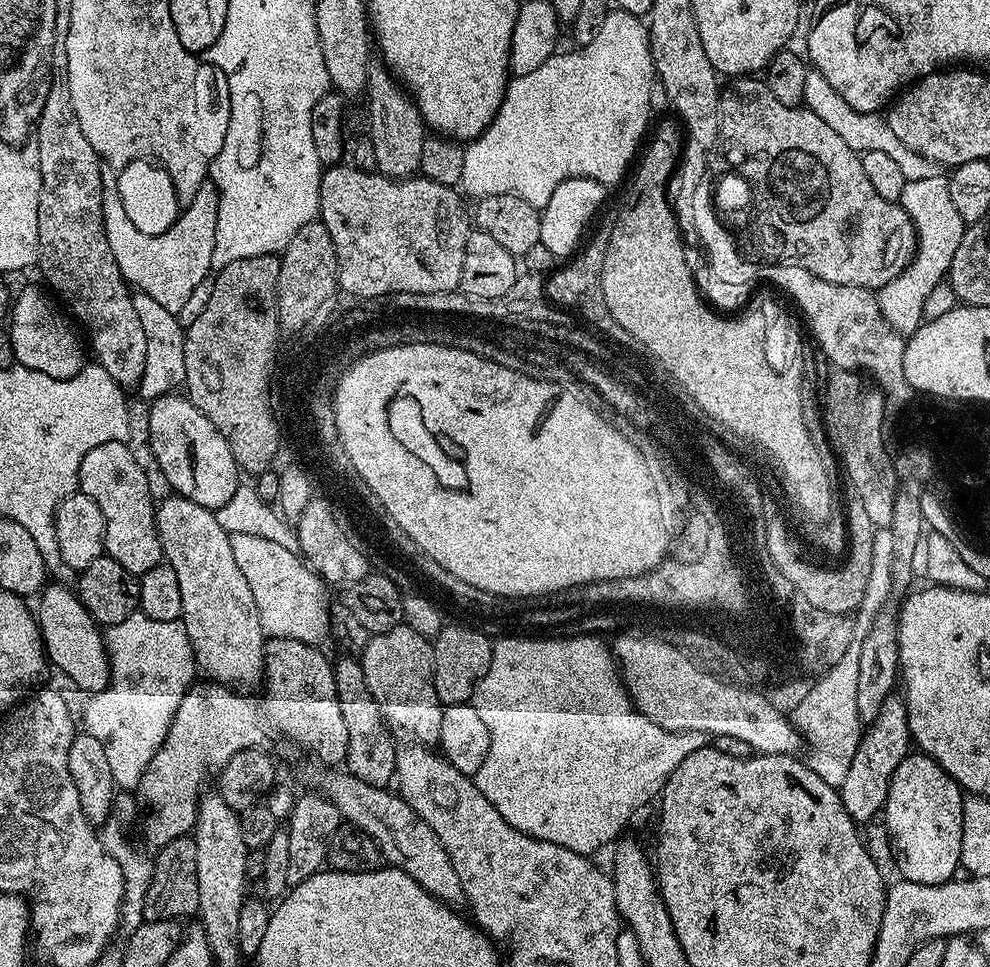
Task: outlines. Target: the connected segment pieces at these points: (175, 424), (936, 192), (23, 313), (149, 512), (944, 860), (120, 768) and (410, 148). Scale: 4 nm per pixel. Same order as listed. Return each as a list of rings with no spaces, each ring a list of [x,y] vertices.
[[[169,394],[151,401],[152,409],[148,412],[148,436],[152,439],[152,452],[156,455],[156,464],[169,484],[171,491],[177,496],[184,496],[203,508],[217,510],[225,506],[234,497],[236,489],[242,484],[242,473],[236,466],[236,459],[222,434],[203,416],[195,406],[183,395]]]
[[[944,174],[907,181],[898,203],[916,225],[916,255],[902,274],[898,274],[889,284],[879,288],[876,301],[892,328],[909,336],[922,323],[922,317],[925,315],[924,303],[927,302],[928,295],[939,286],[940,280],[942,284],[945,279],[954,258],[954,250],[958,250],[964,237],[966,225],[958,210],[954,210],[954,202],[950,202],[948,176]]]
[[[43,287],[40,288],[24,288],[11,301],[12,354],[19,367],[45,372],[50,374],[50,378],[68,380],[84,367],[86,357],[80,349],[80,340],[76,337],[75,330],[64,321],[65,313],[60,313],[52,305],[53,297]]]
[[[111,440],[102,442],[102,446],[94,446],[86,458],[82,458],[80,467],[79,491],[84,492],[94,502],[98,502],[98,510],[102,510],[104,519],[104,552],[118,566],[122,566],[127,572],[139,578],[152,567],[162,564],[162,549],[160,547],[160,535],[156,529],[156,510],[154,499],[152,500],[152,488],[148,485],[148,476],[144,473],[142,465],[136,461],[134,453],[128,449],[129,445],[122,440]]]
[[[910,754],[894,770],[882,820],[888,823],[899,875],[919,884],[945,884],[961,867],[965,793],[929,756]]]
[[[129,618],[121,624],[111,625],[106,632],[106,651],[110,665],[110,679],[103,690],[97,691],[84,704],[83,731],[89,732],[104,744],[110,774],[114,774],[117,789],[135,790],[150,758],[159,750],[166,738],[182,698],[198,676],[196,653],[192,651],[188,635],[180,620],[158,622],[147,618]]]
[[[383,63],[368,65],[368,132],[374,146],[375,171],[391,180],[407,180],[420,172],[426,125],[407,91]]]

